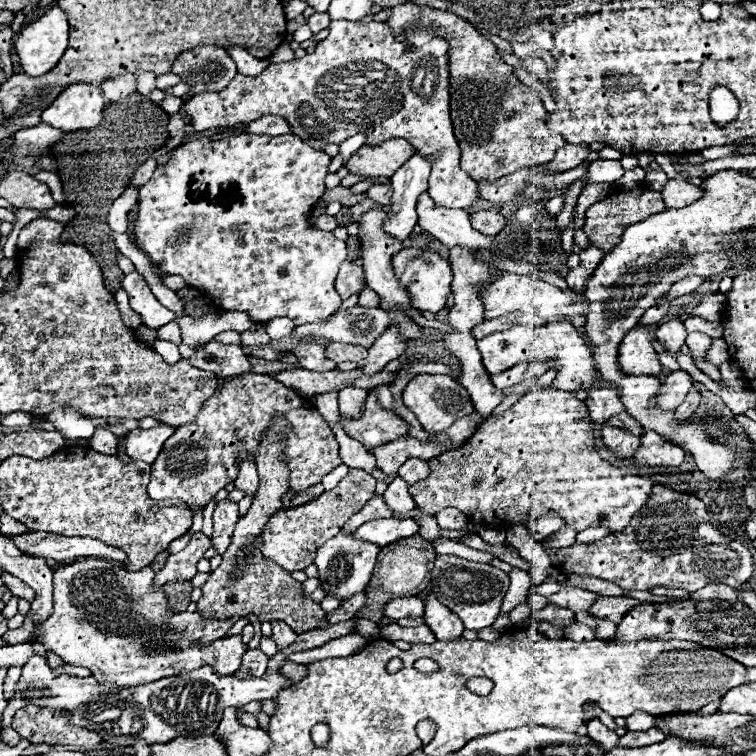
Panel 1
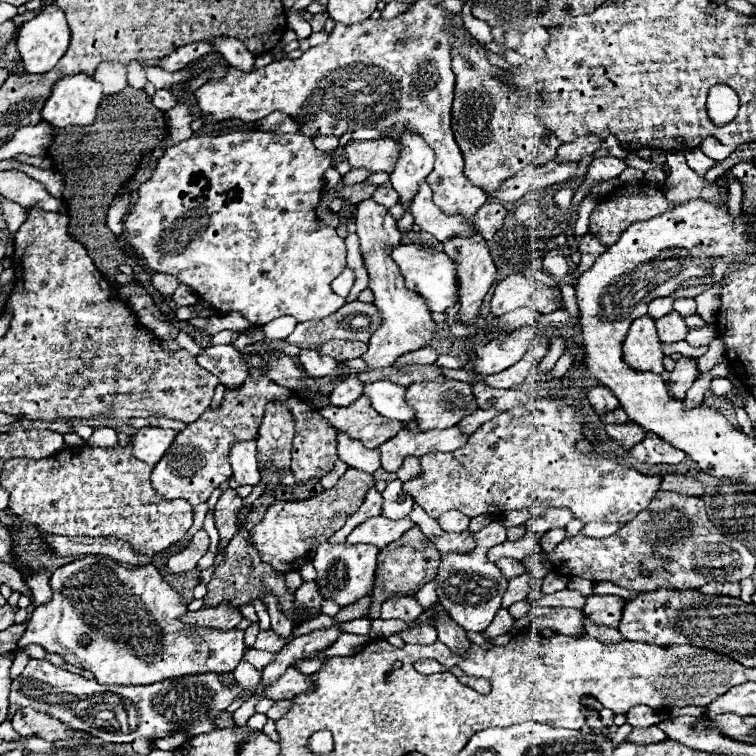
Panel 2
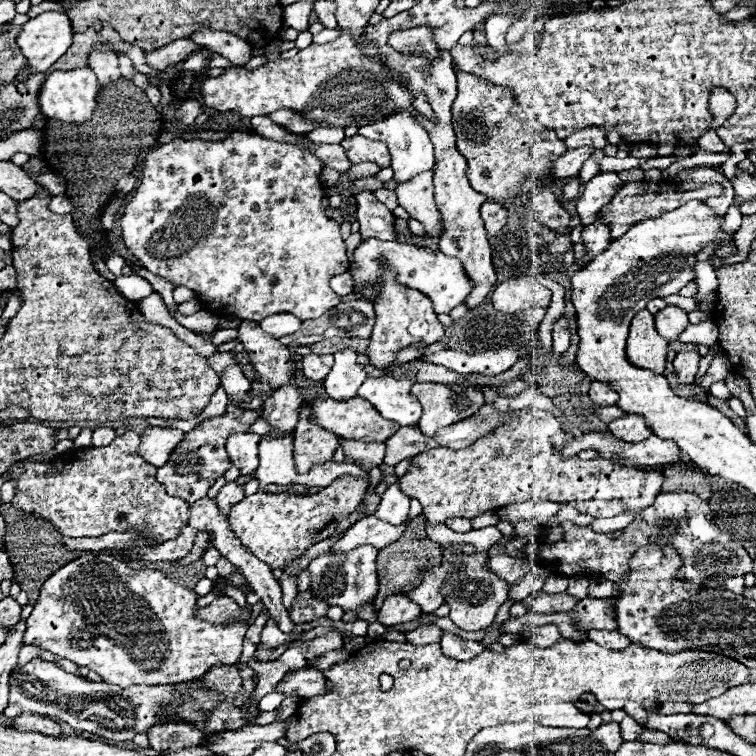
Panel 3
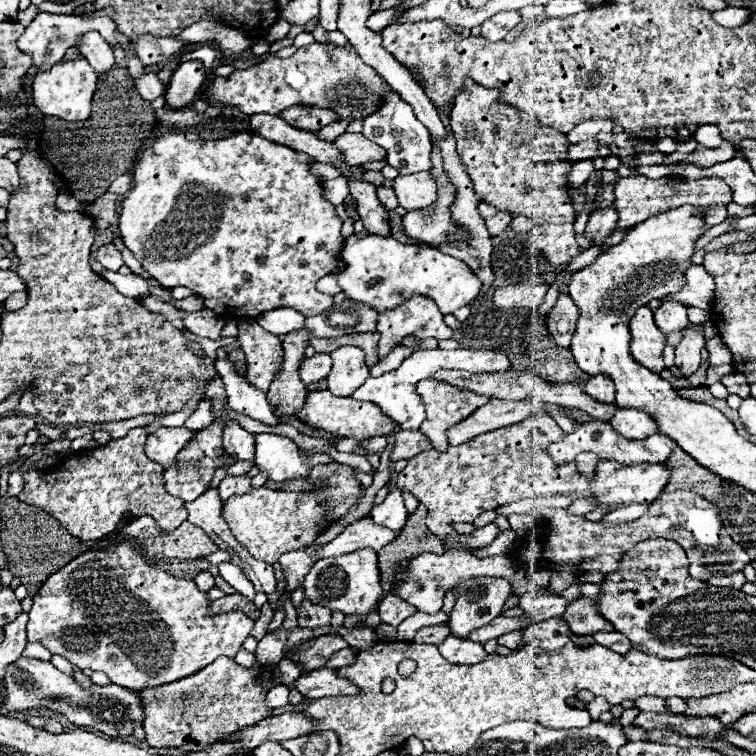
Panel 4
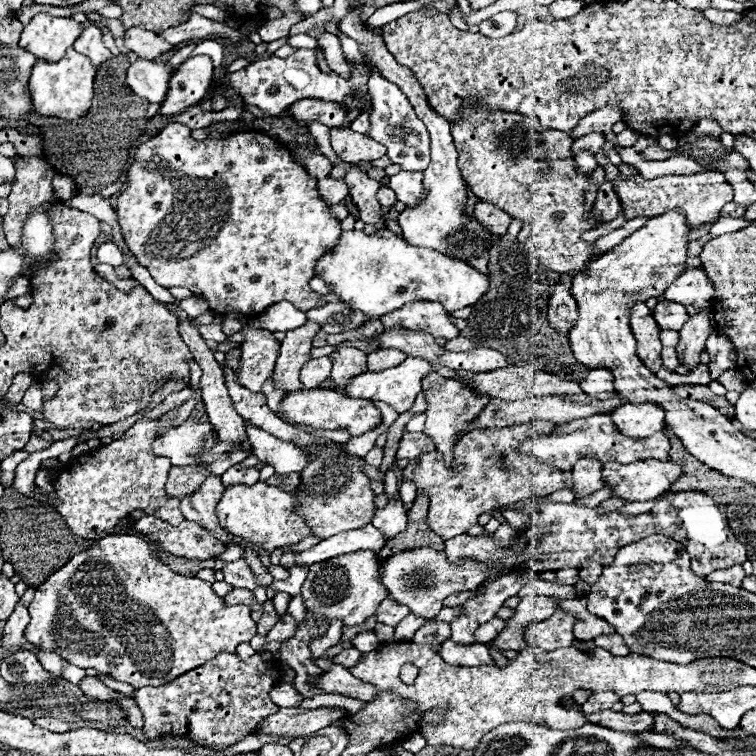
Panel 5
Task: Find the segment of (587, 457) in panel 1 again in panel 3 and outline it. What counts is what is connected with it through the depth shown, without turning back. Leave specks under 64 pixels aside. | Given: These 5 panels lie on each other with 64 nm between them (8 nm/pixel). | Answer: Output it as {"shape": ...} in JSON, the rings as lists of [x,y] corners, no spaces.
{"shape":[[[530,406],[516,410],[506,424],[480,436],[468,448],[432,448],[414,456],[412,468],[398,484],[404,494],[422,504],[424,516],[432,524],[444,524],[450,516],[472,520],[488,510],[536,500],[570,504],[578,508],[580,514],[610,518],[618,516],[618,512],[640,512],[660,494],[664,476],[658,470],[644,472],[600,456],[592,460],[562,456],[562,446],[570,444],[572,438],[574,432],[566,430],[552,412]]]}

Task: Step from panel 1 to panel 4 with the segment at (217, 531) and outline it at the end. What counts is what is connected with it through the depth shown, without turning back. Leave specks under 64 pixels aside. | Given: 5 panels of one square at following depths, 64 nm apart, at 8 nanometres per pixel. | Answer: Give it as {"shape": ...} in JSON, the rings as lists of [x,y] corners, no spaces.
{"shape":[[[226,476],[218,486],[222,502],[228,500],[230,496],[240,496],[242,492],[250,492],[250,490],[252,490],[250,478],[246,478],[246,476]]]}

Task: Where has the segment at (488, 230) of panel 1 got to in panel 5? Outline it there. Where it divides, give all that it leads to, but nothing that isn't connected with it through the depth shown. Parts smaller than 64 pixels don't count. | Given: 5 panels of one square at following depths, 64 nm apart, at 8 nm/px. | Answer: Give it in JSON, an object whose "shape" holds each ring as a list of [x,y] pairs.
{"shape":[[[478,202],[476,208],[474,208],[474,216],[478,220],[482,220],[482,224],[486,224],[486,228],[494,234],[494,236],[502,236],[506,234],[512,218],[502,212],[500,208],[496,208],[494,204],[488,204],[488,202]]]}

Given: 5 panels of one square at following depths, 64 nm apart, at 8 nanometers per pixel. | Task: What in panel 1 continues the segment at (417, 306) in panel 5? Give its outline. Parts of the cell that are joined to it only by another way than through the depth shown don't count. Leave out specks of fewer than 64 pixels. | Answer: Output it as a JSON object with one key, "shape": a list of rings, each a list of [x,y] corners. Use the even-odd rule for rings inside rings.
{"shape":[[[370,210],[360,218],[360,238],[362,238],[362,256],[364,256],[364,272],[366,272],[366,284],[368,288],[372,288],[374,292],[378,292],[378,296],[382,298],[382,308],[386,310],[396,310],[396,306],[404,306],[404,308],[412,308],[406,290],[398,284],[398,278],[394,274],[394,268],[390,264],[390,258],[394,252],[402,250],[404,246],[390,238],[384,230],[382,230],[382,222],[384,222],[384,212],[382,210]],[[390,328],[386,330],[376,342],[374,346],[368,348],[368,358],[358,362],[358,368],[362,374],[374,374],[378,370],[382,370],[390,360],[396,360],[408,346],[410,342],[398,340],[398,328]]]}

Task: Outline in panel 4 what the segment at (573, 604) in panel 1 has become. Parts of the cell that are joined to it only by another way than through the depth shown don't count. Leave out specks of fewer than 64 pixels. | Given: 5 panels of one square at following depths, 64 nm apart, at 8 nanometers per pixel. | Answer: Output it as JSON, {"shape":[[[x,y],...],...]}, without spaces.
{"shape":[[[546,592],[546,594],[524,594],[520,598],[520,606],[524,608],[526,616],[532,618],[554,618],[554,616],[562,616],[566,606],[570,604],[570,600],[562,598],[560,594],[554,592]]]}

